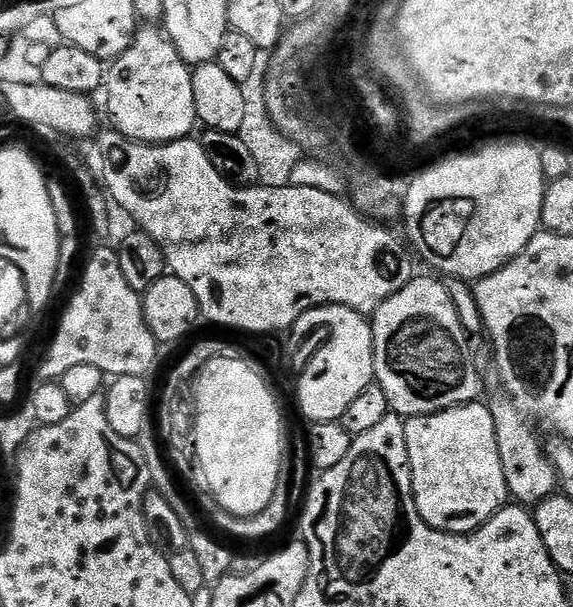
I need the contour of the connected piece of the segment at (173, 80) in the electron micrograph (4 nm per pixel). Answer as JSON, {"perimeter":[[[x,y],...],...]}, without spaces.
{"perimeter":[[[138,28],[131,47],[127,47],[127,51],[123,51],[123,55],[119,55],[117,60],[108,66],[103,88],[105,88],[105,105],[109,108],[109,121],[113,124],[110,126],[127,139],[142,145],[166,145],[172,141],[186,140],[192,134],[189,132],[195,127],[198,128],[190,66],[186,65],[179,51],[160,28]]]}

